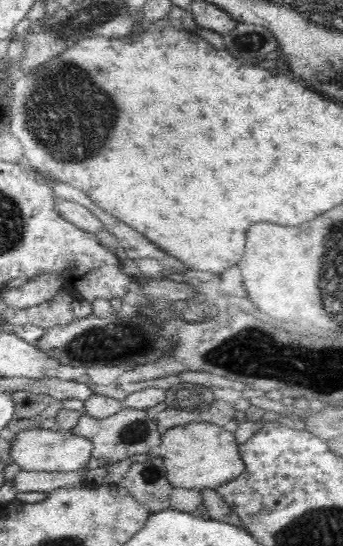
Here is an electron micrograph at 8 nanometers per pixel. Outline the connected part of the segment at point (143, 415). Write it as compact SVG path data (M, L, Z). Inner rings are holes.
M124 406L116 414L106 418L92 418L84 413L71 431L78 436L90 439L94 443L92 456L106 459L108 466L129 456L151 453L153 448L161 445L161 434L158 431L156 416L148 414L146 410Z

